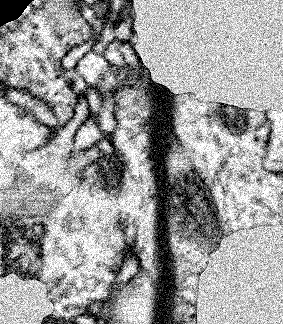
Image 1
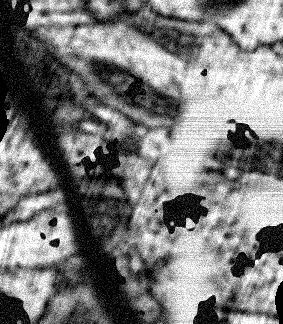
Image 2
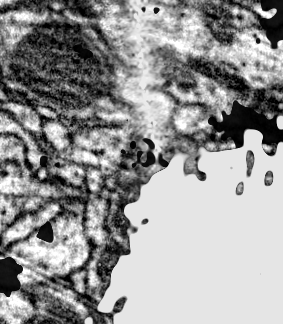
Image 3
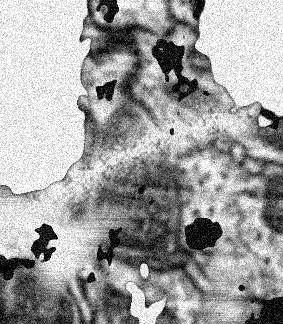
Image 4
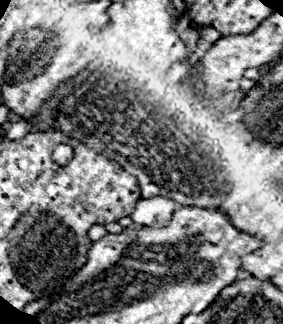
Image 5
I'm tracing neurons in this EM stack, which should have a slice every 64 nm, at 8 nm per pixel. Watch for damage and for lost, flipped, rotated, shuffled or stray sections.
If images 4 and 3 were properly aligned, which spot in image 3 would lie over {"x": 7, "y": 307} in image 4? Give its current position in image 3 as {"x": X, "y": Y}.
{"x": 21, "y": 320}

